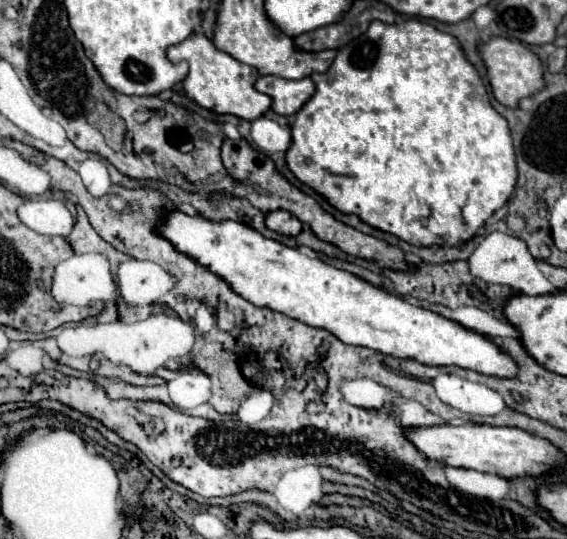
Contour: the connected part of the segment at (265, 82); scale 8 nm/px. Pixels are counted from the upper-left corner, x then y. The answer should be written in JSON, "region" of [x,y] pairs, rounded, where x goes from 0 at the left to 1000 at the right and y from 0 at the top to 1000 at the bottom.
{"region":[[[471,139],[471,143],[457,143],[450,161],[460,173],[478,176],[481,184],[478,202],[503,217],[517,217],[541,191],[541,184],[556,173],[556,154],[545,143],[513,150],[513,147]]]}

